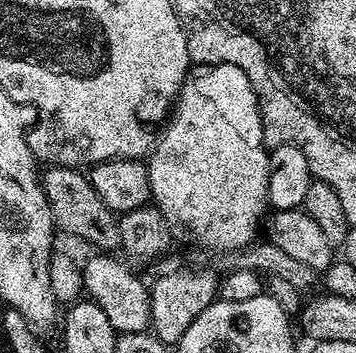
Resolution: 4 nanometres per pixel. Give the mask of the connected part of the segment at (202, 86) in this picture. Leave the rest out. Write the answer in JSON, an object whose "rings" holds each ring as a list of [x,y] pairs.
{"rings":[[[218,64],[217,66],[201,65],[193,69],[184,80],[184,85],[180,88],[180,96],[174,103],[174,109],[163,127],[162,133],[157,137],[155,146],[152,147],[146,158],[148,167],[148,179],[152,189],[152,202],[159,206],[166,224],[172,230],[173,239],[184,242],[197,242],[200,246],[205,246],[208,250],[218,250],[217,252],[227,252],[232,250],[243,250],[244,247],[251,246],[257,241],[256,233],[261,233],[262,223],[265,221],[268,205],[268,156],[269,147],[264,145],[264,129],[260,119],[260,105],[256,99],[254,88],[242,72],[234,64]]]}

